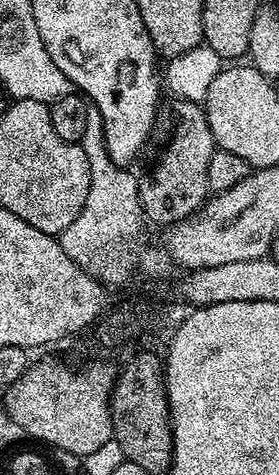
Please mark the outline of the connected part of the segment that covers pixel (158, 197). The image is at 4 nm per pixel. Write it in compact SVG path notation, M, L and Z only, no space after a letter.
M178 101L173 114L177 123L173 135L153 170L153 179L141 186L141 208L146 219L157 226L168 228L185 218L190 218L199 207L205 205L211 191L207 180L207 164L215 149L211 124L207 124L205 107L199 102Z

